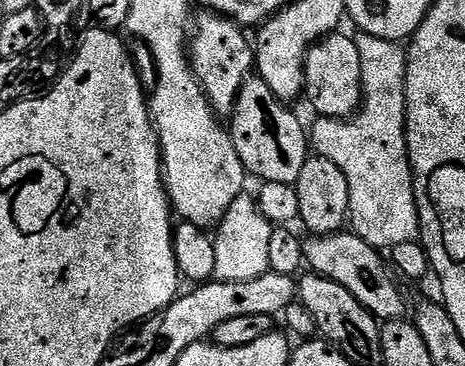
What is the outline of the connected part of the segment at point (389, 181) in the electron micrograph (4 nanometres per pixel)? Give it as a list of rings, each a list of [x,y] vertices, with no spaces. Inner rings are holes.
[[[363,34],[355,37],[358,46],[358,58],[362,58],[362,86],[364,87],[364,103],[355,116],[348,117],[347,120],[325,120],[317,119],[316,125],[310,128],[310,144],[314,149],[315,155],[322,158],[330,158],[342,174],[346,174],[346,186],[350,186],[350,202],[348,203],[348,215],[350,217],[351,231],[362,238],[370,246],[378,250],[390,250],[402,242],[414,242],[420,240],[420,215],[416,205],[416,195],[414,194],[414,182],[412,181],[412,167],[408,157],[408,143],[406,142],[406,70],[408,69],[408,53],[403,43],[387,40],[386,38],[374,38]]]

